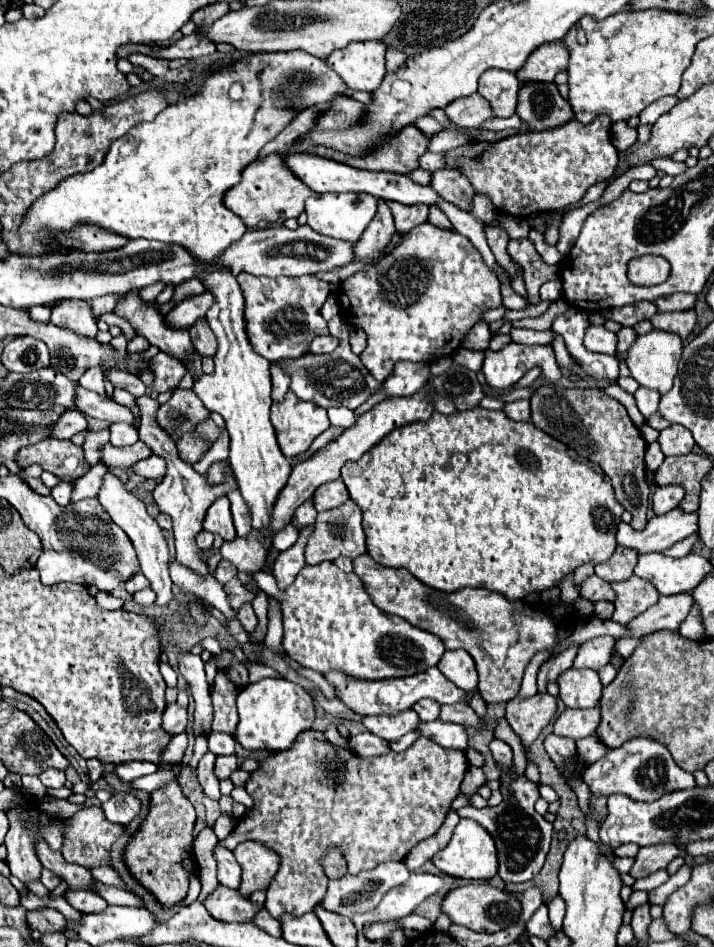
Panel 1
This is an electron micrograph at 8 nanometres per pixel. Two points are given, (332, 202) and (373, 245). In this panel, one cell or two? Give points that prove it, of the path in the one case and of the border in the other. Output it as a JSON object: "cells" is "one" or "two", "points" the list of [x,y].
{"cells":"two","points":[[354,244],[359,241],[363,231],[365,231],[373,217],[377,214],[378,200]]}

